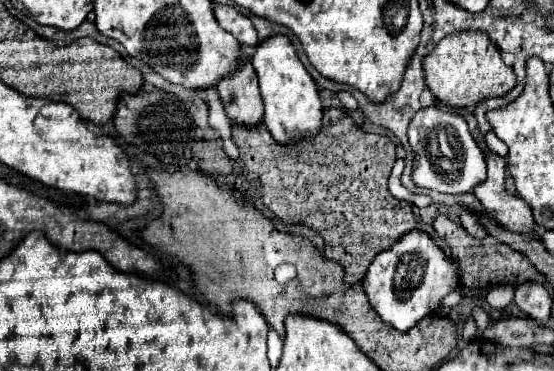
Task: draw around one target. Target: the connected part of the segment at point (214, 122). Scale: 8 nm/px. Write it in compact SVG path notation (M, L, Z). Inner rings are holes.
M207 89L205 93L207 93L207 99L209 99L209 125L219 133L219 139L221 139L221 145L223 145L225 153L231 159L239 159L237 145L231 141L231 121L227 119L227 115L223 111L223 105L217 97L217 91Z

